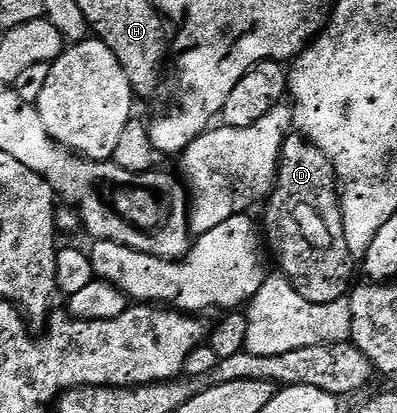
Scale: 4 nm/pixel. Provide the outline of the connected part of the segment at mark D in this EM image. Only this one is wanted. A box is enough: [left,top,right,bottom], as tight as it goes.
[263,132,351,304]

